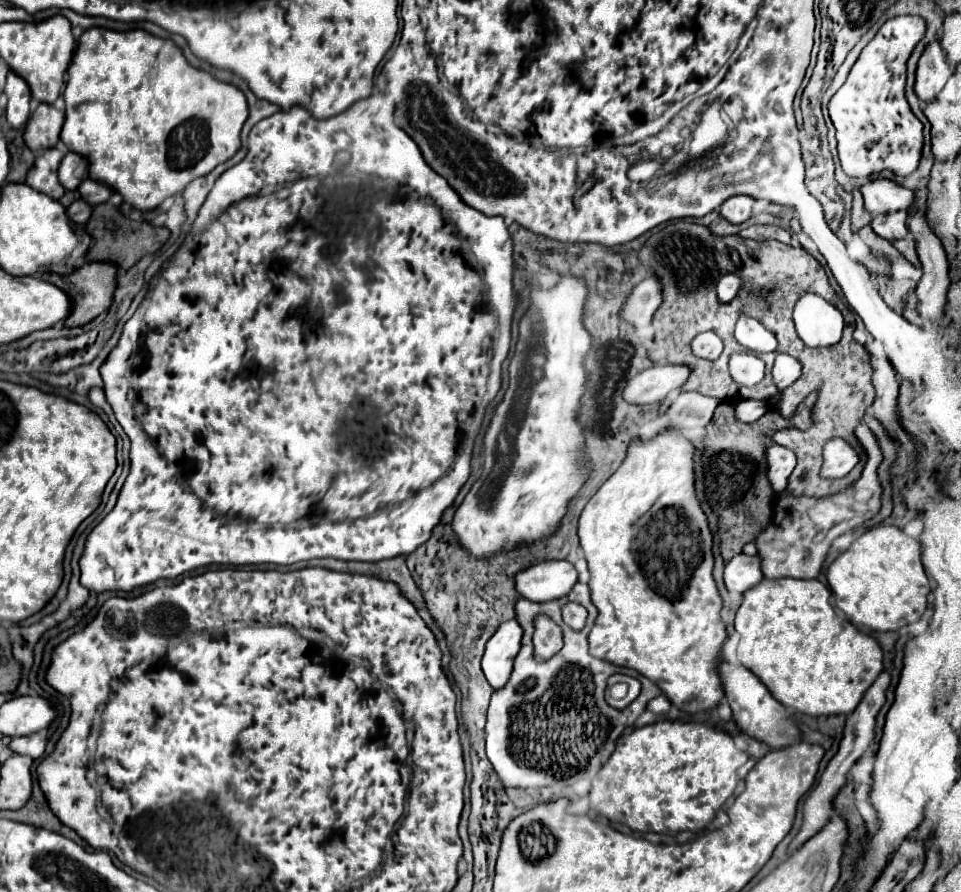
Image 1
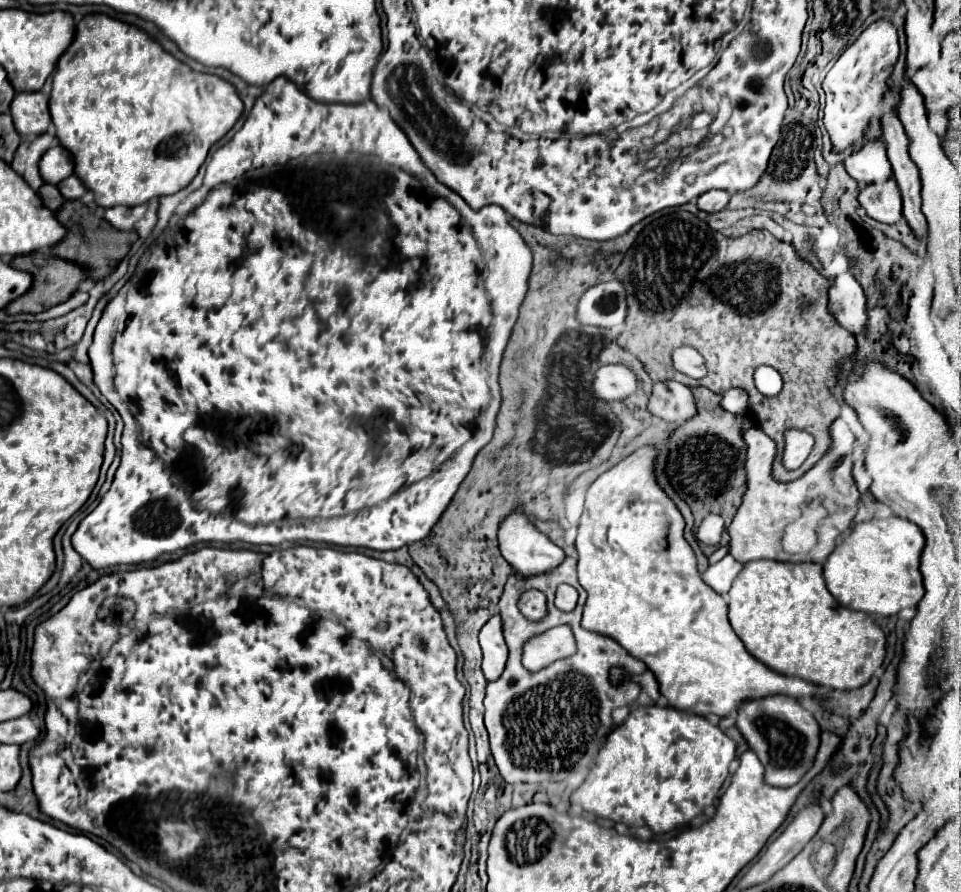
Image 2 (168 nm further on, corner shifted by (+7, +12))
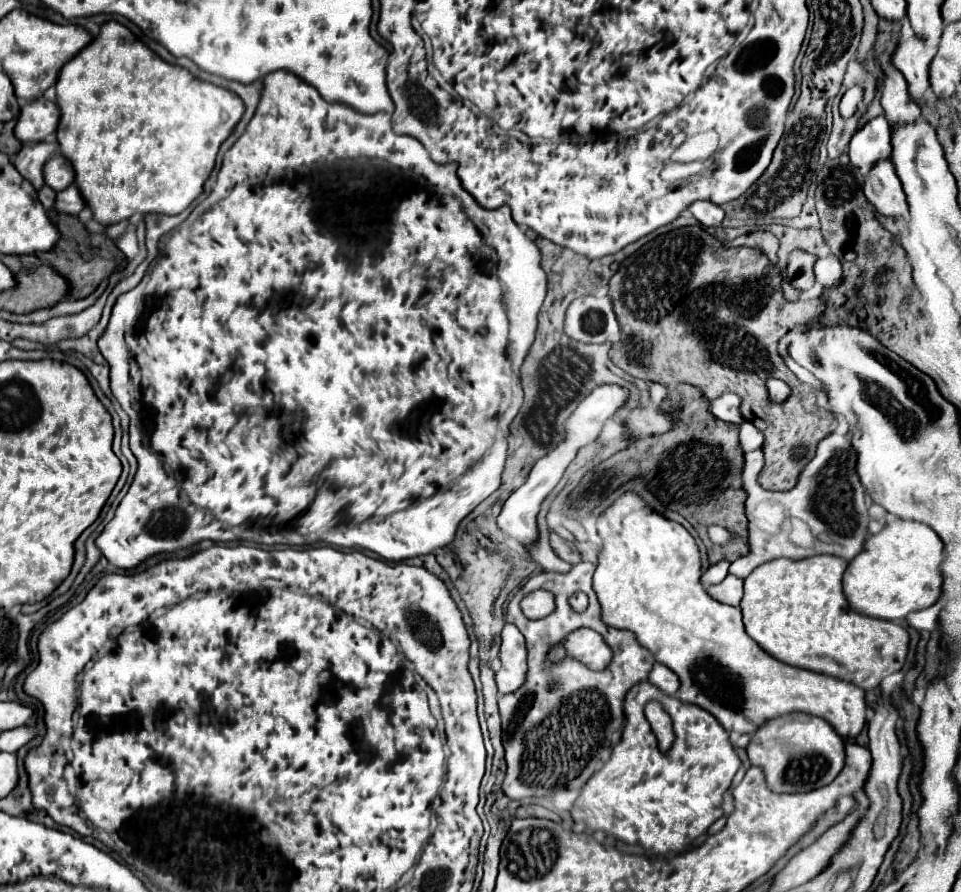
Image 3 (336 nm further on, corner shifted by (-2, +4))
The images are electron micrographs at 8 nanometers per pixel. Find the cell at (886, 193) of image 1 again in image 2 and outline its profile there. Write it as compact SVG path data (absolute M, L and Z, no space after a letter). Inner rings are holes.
M880 139L864 141L856 151L852 151L844 159L844 167L860 185L880 183L892 175L892 169L886 157L886 147Z

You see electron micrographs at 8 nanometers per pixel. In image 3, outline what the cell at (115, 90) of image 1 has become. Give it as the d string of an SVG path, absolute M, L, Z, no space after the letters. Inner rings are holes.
M107 21L105 25L101 25L99 35L63 67L55 87L57 87L57 105L61 109L61 121L59 121L59 127L57 127L57 139L59 139L59 145L61 145L61 153L67 155L67 159L73 161L75 183L77 183L81 195L85 195L87 207L91 207L93 219L99 221L101 225L113 225L113 223L125 221L125 219L133 217L135 213L177 215L181 211L185 211L203 193L205 181L209 179L209 175L215 167L215 157L217 157L221 143L235 131L237 123L241 121L241 117L245 113L243 101L233 91L227 91L227 89L217 87L213 83L199 81L187 69L169 65L157 53L153 53L147 45L143 45L127 27L123 27L117 21Z

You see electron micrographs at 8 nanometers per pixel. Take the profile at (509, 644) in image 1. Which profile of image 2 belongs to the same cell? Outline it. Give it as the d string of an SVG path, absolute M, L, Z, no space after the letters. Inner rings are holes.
M494 615L480 631L480 647L484 653L482 671L488 681L498 679L504 671L508 659L508 647L502 635L502 621L500 615Z

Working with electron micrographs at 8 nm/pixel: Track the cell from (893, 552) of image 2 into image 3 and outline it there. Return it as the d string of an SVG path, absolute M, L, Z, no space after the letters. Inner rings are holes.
M897 519L883 527L877 535L865 539L861 553L849 561L845 575L843 575L843 593L853 611L859 615L885 619L885 621L901 621L913 611L921 611L931 607L941 595L941 571L939 565L943 561L943 541L939 535L933 533L931 527L917 523L917 521L903 521Z

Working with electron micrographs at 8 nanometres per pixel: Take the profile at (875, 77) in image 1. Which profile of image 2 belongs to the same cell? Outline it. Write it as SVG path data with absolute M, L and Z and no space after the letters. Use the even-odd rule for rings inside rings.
M886 19L872 23L862 35L844 49L834 67L828 71L824 79L826 91L826 107L824 107L824 127L832 137L832 145L836 151L842 151L862 139L862 133L868 121L874 115L876 105L884 97L888 89L888 77L894 69L894 63L899 56L899 43L896 37L896 27Z

